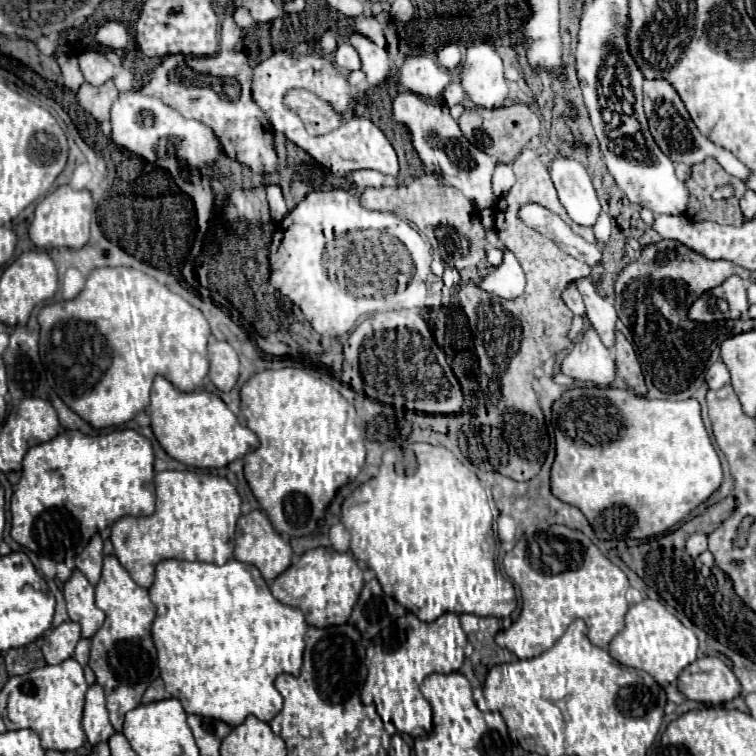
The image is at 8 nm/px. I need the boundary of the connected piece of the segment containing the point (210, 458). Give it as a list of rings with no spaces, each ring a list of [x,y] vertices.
[[[156,377],[152,385],[152,401],[148,407],[152,431],[162,449],[176,461],[196,469],[220,469],[246,453],[258,449],[258,437],[248,427],[242,427],[226,403],[208,391],[182,393],[164,377]]]

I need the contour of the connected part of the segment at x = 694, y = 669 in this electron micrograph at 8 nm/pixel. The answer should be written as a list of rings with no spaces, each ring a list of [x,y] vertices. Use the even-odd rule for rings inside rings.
[[[704,657],[680,673],[678,689],[686,699],[706,705],[724,705],[740,695],[742,685],[722,659]]]

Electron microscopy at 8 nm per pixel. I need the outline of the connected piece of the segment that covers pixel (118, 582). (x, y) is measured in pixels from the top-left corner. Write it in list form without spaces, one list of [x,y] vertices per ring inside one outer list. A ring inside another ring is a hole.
[[[108,555],[104,559],[102,577],[96,585],[96,605],[106,613],[106,621],[100,627],[100,631],[92,637],[90,669],[96,675],[96,683],[106,693],[110,721],[116,733],[122,733],[124,715],[140,707],[144,691],[158,677],[156,647],[150,637],[156,607],[150,601],[148,591],[132,581],[128,571],[120,565],[120,561],[114,555]]]

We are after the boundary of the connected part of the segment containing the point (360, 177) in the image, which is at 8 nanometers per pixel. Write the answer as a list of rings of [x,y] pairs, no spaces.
[[[358,171],[358,173],[352,173],[352,179],[356,183],[356,187],[360,189],[366,189],[366,187],[382,187],[384,185],[384,175],[378,173],[378,171]]]

